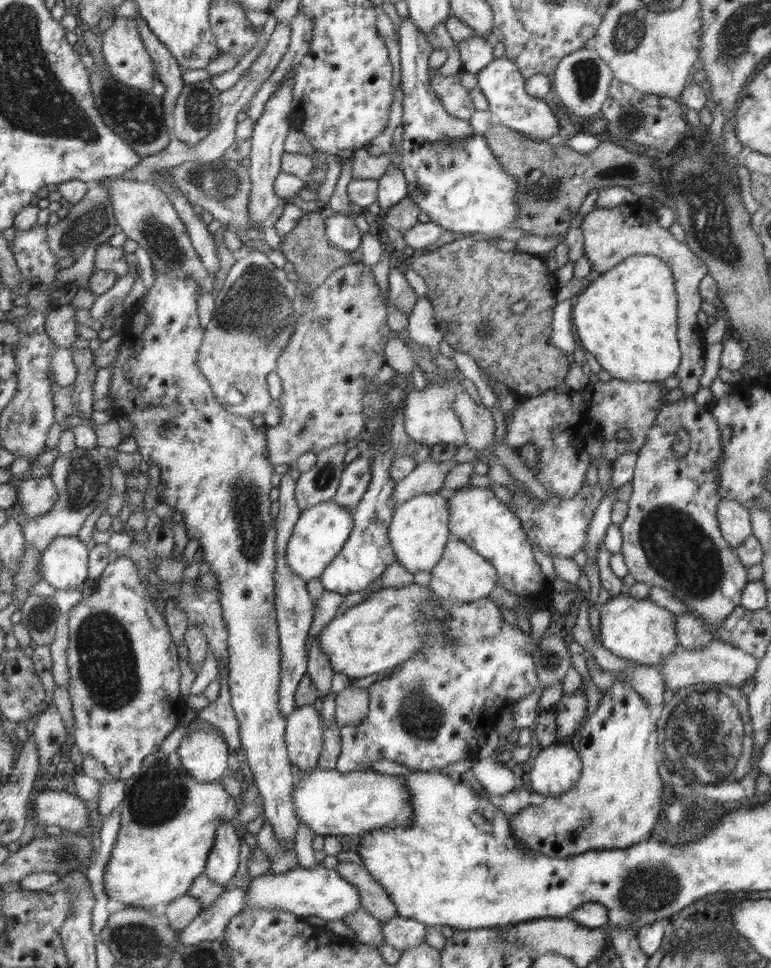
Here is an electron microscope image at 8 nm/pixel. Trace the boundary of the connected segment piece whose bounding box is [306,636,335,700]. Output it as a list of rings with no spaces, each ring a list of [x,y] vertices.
[[[319,636],[311,643],[310,652],[308,652],[307,674],[310,680],[316,685],[320,700],[331,692],[332,678],[334,671],[331,667],[330,659],[321,649]]]

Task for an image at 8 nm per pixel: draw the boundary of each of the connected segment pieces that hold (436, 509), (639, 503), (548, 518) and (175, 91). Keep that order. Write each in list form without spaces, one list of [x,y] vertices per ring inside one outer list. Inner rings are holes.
[[[439,492],[414,496],[395,508],[388,527],[390,547],[396,554],[396,561],[412,575],[420,571],[432,571],[442,559],[446,543],[452,537],[449,531],[449,516],[447,498],[442,497]]]
[[[693,395],[685,396],[672,404],[664,404],[656,415],[654,424],[646,435],[646,442],[637,450],[637,461],[632,483],[632,494],[628,512],[622,524],[622,556],[628,572],[638,583],[662,588],[680,599],[690,611],[694,611],[712,635],[716,625],[740,605],[744,586],[748,584],[748,569],[738,559],[735,548],[724,540],[718,519],[717,504],[722,500],[717,493],[719,487],[718,459],[721,453],[720,431],[710,407],[696,405]],[[678,429],[686,429],[689,434],[688,452],[678,458],[673,451],[673,440]]]
[[[600,483],[586,484],[569,499],[563,499],[549,492],[548,499],[541,502],[521,485],[525,491],[508,491],[512,501],[509,509],[520,519],[521,527],[532,545],[537,546],[548,557],[560,556],[573,558],[575,554],[584,550],[587,539],[587,526],[592,518],[594,509],[603,497],[603,488]]]
[[[136,13],[134,16],[137,20],[137,27],[144,48],[148,51],[154,63],[154,69],[158,72],[158,78],[162,81],[166,91],[162,97],[162,107],[166,117],[172,117],[174,105],[180,97],[180,91],[183,88],[182,76],[184,70],[176,62],[172,53],[162,44],[161,40],[150,30],[146,21]]]

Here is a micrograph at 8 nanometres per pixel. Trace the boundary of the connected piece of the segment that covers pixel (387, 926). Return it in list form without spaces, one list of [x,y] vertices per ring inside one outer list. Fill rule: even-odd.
[[[398,915],[381,922],[384,942],[400,951],[406,951],[413,946],[425,942],[426,927],[424,922]]]

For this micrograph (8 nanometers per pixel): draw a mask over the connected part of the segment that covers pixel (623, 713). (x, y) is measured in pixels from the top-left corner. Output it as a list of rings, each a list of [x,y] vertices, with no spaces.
[[[617,676],[611,688],[602,694],[598,709],[593,715],[586,717],[584,728],[580,732],[578,754],[583,764],[580,778],[569,791],[560,796],[546,797],[540,806],[528,805],[510,815],[509,823],[514,831],[514,837],[523,842],[528,850],[564,859],[590,850],[626,848],[648,840],[664,806],[664,781],[658,774],[658,750],[662,746],[666,712],[670,712],[670,708],[674,708],[674,704],[664,704],[659,720],[654,722],[650,717],[650,706]]]

